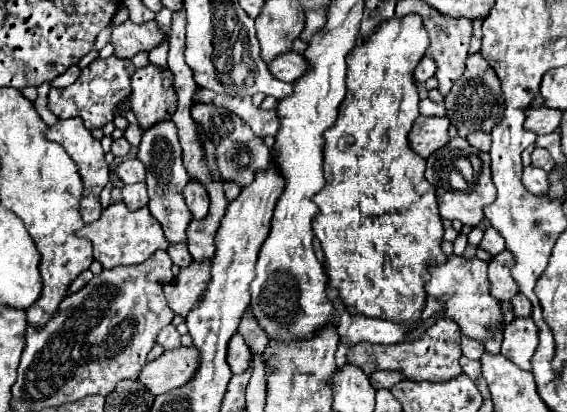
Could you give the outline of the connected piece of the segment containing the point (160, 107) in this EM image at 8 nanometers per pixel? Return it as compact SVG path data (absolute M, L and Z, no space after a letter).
M152 64L136 70L132 76L130 104L142 130L170 120L176 112L176 94L172 80L174 78L170 78L170 70L158 70Z

